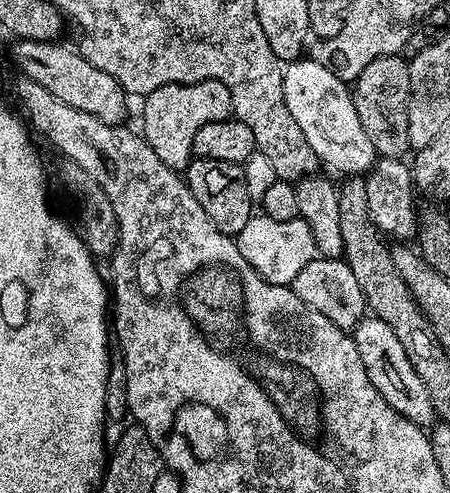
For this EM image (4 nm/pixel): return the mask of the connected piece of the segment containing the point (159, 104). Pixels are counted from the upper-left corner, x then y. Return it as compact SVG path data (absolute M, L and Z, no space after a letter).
M204 80L194 84L168 84L144 97L141 108L140 135L145 137L147 146L155 150L159 162L171 171L181 174L194 159L193 143L195 133L211 122L223 122L233 116L231 90L218 80Z

